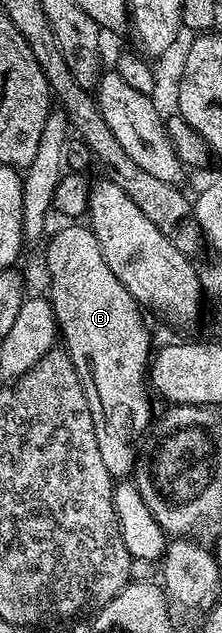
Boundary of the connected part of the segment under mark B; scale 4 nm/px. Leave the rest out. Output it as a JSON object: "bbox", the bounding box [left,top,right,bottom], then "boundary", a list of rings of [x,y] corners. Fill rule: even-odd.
{"bbox":[45,223,155,479],"boundary":[[[85,223],[66,225],[66,229],[48,238],[49,246],[45,249],[45,269],[49,272],[47,298],[53,305],[60,340],[65,340],[63,348],[71,363],[75,363],[87,395],[103,467],[107,467],[110,477],[125,479],[133,472],[139,442],[155,417],[149,406],[151,389],[147,384],[151,364],[149,329],[141,318],[142,306],[115,279],[115,271],[107,267],[92,229]]]}

